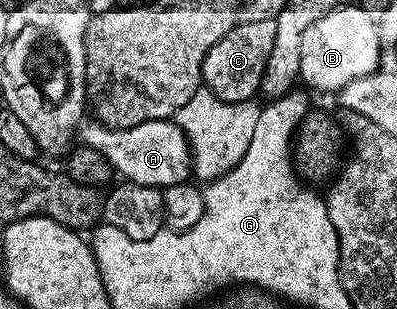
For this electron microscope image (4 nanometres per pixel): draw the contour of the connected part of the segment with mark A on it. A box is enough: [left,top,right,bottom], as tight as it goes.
[81,120,191,189]

